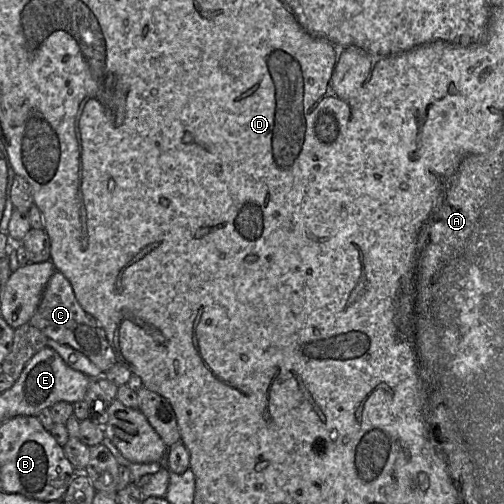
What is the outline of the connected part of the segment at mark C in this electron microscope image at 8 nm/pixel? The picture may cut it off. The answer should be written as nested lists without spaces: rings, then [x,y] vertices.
[[[57,270],[50,277],[40,304],[28,323],[39,329],[49,339],[68,345],[81,352],[103,374],[117,363],[115,353],[107,340],[105,330],[92,315],[84,311],[75,297],[70,281]]]

